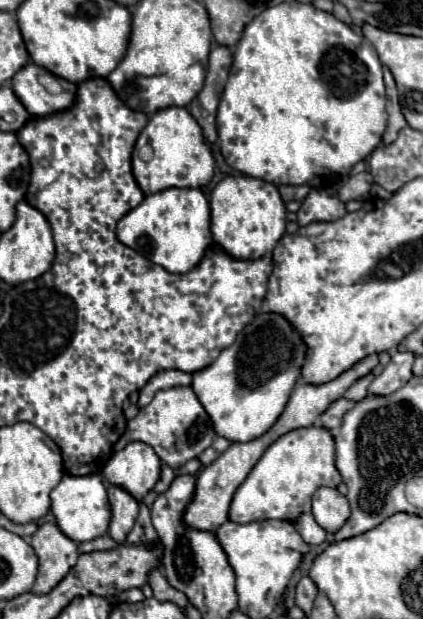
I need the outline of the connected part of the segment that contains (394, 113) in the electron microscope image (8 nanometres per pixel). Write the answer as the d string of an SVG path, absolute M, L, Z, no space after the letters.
M384 66L384 82L386 82L386 110L388 110L388 126L386 132L382 136L384 144L392 144L398 136L398 132L406 126L406 120L402 116L402 108L398 102L398 92L396 92L396 84L394 78L390 74L390 70Z

